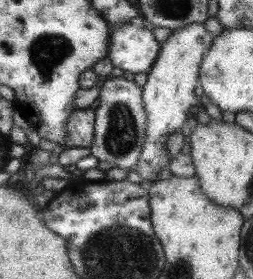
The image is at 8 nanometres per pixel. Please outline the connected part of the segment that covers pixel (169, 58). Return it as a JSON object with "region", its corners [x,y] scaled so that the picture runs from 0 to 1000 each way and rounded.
{"region":[[[739,86],[723,100],[684,108],[660,140],[628,161],[613,222],[577,258],[577,297],[561,308],[565,380],[581,434],[573,434],[573,513],[557,527],[549,570],[526,599],[557,638],[545,656],[565,681],[597,674],[621,645],[621,616],[664,602],[668,563],[652,556],[652,502],[668,480],[715,459],[731,423],[755,405],[755,384],[783,373],[763,333],[783,287],[787,233],[810,183],[834,165],[838,133],[814,111],[806,86]]]}

